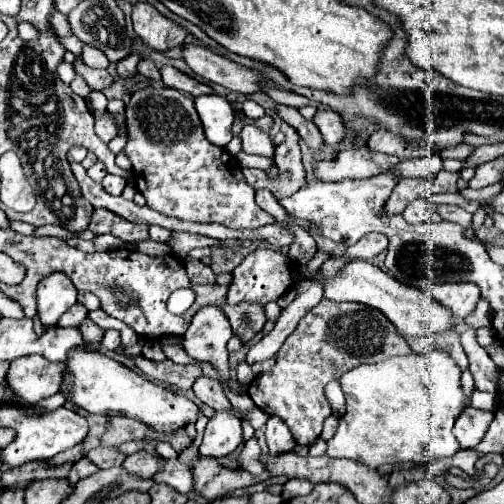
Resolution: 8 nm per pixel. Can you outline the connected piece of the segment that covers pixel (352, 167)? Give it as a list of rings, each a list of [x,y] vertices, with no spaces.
[[[366,146],[356,150],[342,150],[334,160],[320,160],[314,164],[314,176],[322,182],[340,182],[344,178],[364,180],[392,170],[400,158],[372,152]]]

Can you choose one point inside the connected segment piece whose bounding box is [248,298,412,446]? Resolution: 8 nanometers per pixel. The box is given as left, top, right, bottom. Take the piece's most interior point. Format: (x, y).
(331, 339)

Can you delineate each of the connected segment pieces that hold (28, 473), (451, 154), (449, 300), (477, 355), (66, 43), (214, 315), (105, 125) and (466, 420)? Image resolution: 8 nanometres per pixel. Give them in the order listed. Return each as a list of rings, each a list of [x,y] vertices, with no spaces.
[[[28,462],[24,466],[18,468],[10,468],[2,474],[2,488],[10,488],[10,486],[26,486],[34,480],[44,480],[44,478],[68,478],[72,464],[64,464],[64,466],[48,466],[46,462]]]
[[[460,144],[460,146],[456,146],[456,148],[446,148],[446,150],[442,150],[442,152],[440,152],[440,158],[442,158],[442,160],[446,160],[446,158],[464,160],[464,158],[470,156],[472,150],[474,150],[474,148],[468,146],[468,144]]]
[[[442,282],[430,286],[430,296],[452,310],[456,330],[464,330],[464,318],[476,308],[480,290],[474,282]]]
[[[466,328],[462,332],[462,348],[470,360],[470,374],[474,378],[474,388],[480,392],[496,392],[496,364],[488,356],[488,352],[478,344],[476,330]]]
[[[52,30],[52,34],[56,36],[56,40],[68,50],[68,52],[72,52],[76,58],[80,58],[82,56],[82,46],[80,46],[80,42],[74,38],[74,36],[70,36],[70,38],[64,38],[64,36],[58,36],[54,30]]]
[[[206,306],[192,320],[190,328],[182,336],[182,344],[192,360],[210,362],[218,370],[220,382],[224,382],[230,388],[230,392],[244,394],[240,384],[230,380],[230,364],[226,350],[226,342],[230,338],[232,328],[222,310],[216,306]]]
[[[106,112],[104,116],[100,116],[100,118],[95,119],[95,133],[102,139],[103,141],[111,141],[115,136],[118,136],[118,128],[114,126],[116,122],[112,120],[112,116]]]
[[[466,408],[460,418],[454,424],[454,436],[460,442],[460,448],[474,448],[476,444],[482,442],[490,422],[492,422],[492,414],[484,412],[484,410],[476,410],[476,408]]]

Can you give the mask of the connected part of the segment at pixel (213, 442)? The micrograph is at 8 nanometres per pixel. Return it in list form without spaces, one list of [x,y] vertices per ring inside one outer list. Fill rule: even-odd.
[[[216,412],[208,420],[202,444],[198,448],[200,456],[222,458],[232,454],[242,442],[242,422],[228,412]]]

